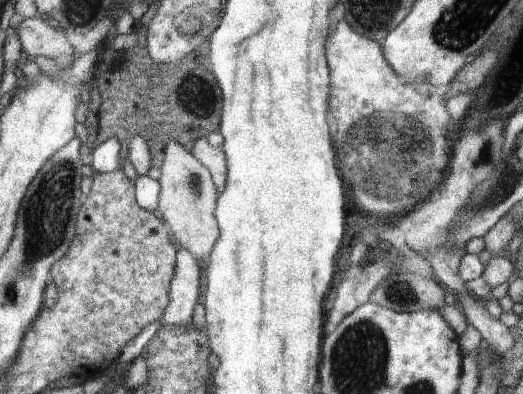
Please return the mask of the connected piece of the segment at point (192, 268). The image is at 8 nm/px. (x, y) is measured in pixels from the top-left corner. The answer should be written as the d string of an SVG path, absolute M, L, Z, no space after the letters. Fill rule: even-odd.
M179 245L177 273L169 289L169 305L161 317L161 327L185 326L193 319L194 306L200 297L200 269L203 265L190 250Z

